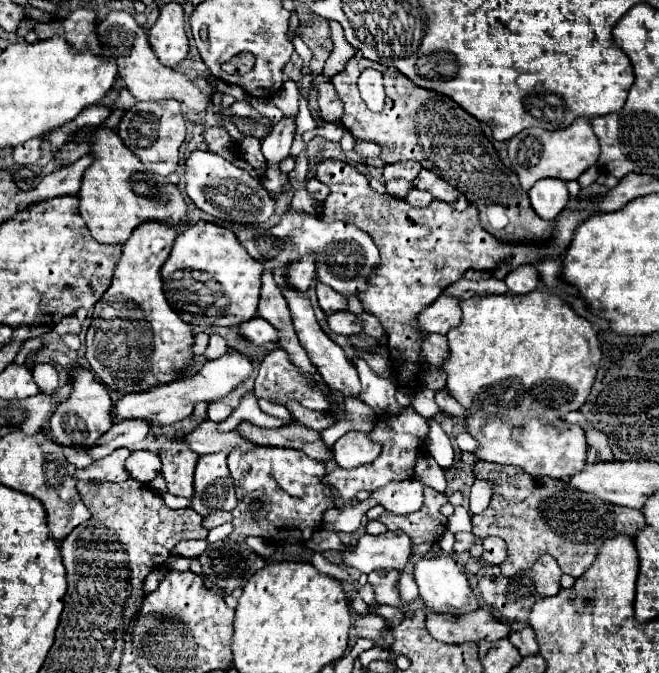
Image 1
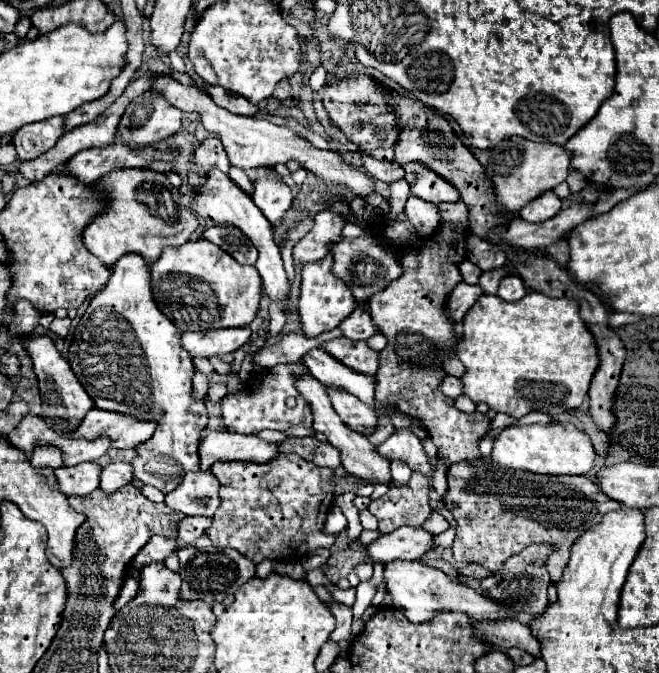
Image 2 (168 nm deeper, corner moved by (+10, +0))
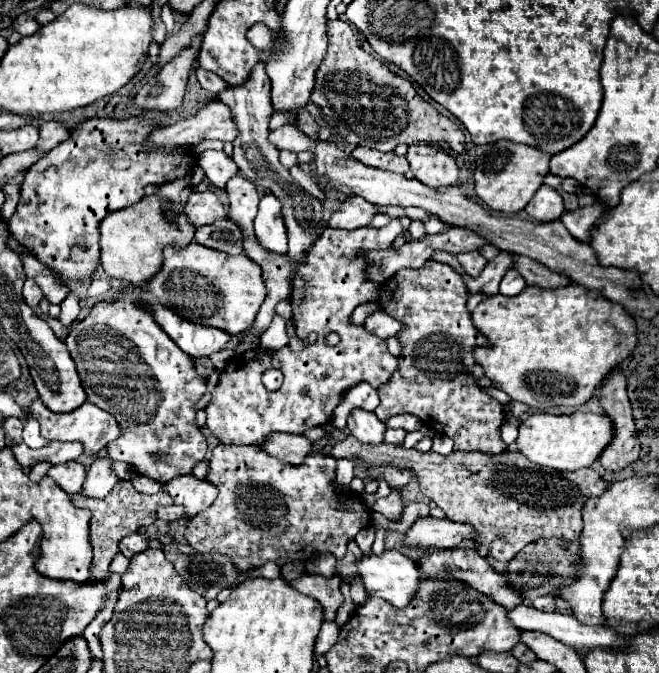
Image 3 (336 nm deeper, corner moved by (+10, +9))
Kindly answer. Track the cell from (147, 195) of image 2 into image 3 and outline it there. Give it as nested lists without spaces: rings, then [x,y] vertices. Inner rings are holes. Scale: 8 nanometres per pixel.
[[[196,169],[190,179],[178,179],[176,183],[160,185],[156,195],[146,195],[140,203],[110,213],[104,223],[100,223],[100,263],[108,277],[128,281],[134,287],[144,287],[164,263],[164,247],[186,247],[194,241],[194,227],[188,227],[184,219],[184,203],[180,201],[180,191],[192,183],[200,183],[204,177],[202,169]]]

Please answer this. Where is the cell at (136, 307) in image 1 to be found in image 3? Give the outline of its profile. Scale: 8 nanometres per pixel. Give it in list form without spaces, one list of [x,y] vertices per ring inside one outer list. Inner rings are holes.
[[[136,297],[98,303],[84,321],[72,327],[64,343],[78,367],[82,387],[88,395],[86,401],[108,411],[122,429],[122,435],[108,445],[108,457],[112,461],[124,461],[138,475],[168,483],[178,475],[188,475],[198,461],[206,459],[206,439],[194,425],[194,403],[206,393],[206,379],[196,373],[190,355],[184,355],[184,351],[164,335],[152,315],[136,303]]]

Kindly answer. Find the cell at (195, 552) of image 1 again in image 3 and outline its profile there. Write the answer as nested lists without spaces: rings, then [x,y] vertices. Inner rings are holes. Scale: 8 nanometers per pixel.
[[[132,533],[132,535],[128,535],[126,539],[120,541],[120,553],[130,559],[130,557],[134,557],[136,553],[140,553],[140,551],[146,549],[146,541],[148,541],[146,535]]]

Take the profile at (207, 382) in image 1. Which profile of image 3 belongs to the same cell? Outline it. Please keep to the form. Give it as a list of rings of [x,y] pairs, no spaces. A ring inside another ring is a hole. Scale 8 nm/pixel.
[[[36,399],[30,405],[30,415],[34,415],[38,419],[42,437],[46,437],[50,441],[78,441],[78,443],[84,445],[84,453],[90,455],[90,457],[94,457],[110,441],[120,437],[120,427],[118,427],[116,419],[112,419],[112,415],[108,415],[106,411],[102,411],[100,407],[90,405],[90,403],[84,403],[70,413],[54,413],[40,399]]]

